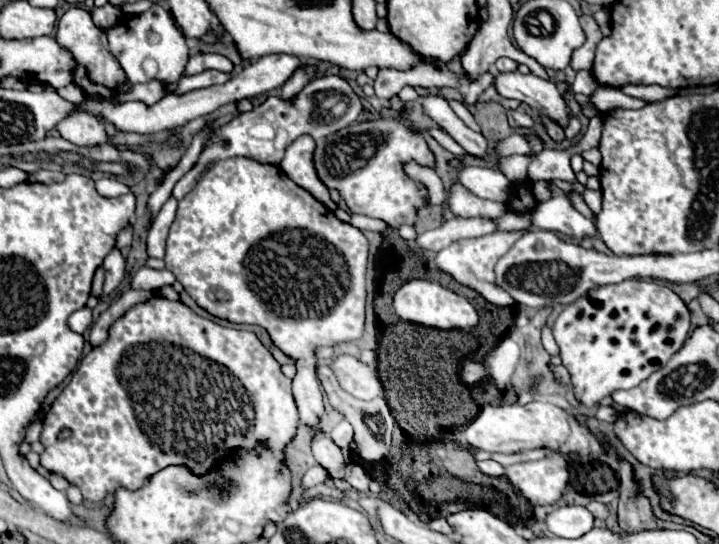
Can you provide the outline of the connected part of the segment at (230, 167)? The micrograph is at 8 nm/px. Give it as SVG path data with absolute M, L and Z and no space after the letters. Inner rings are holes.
M228 158L224 162L214 164L202 176L198 186L178 202L178 212L176 212L176 218L170 226L170 234L166 240L164 262L166 262L166 268L172 270L176 280L184 286L184 290L196 300L196 304L202 306L204 310L208 310L212 316L234 322L234 324L256 324L256 326L262 326L268 330L272 342L288 358L294 360L296 376L292 380L292 392L294 392L294 400L296 400L298 412L300 412L300 420L306 424L316 424L318 416L324 410L322 394L320 394L320 380L316 376L316 368L318 368L316 350L320 346L336 346L340 342L354 342L362 336L362 332L364 332L364 304L366 304L366 258L368 258L368 240L364 238L364 234L358 228L354 228L346 222L340 222L330 208L326 208L310 192L300 188L296 182L292 182L280 168L260 164L250 158Z

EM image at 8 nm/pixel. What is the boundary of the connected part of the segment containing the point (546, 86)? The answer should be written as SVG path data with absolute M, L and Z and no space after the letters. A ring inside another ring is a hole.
M520 72L498 74L496 90L506 98L514 98L518 102L528 104L532 110L538 110L540 116L550 118L562 128L566 128L570 122L572 110L558 92L556 84L550 80L542 80L532 74L524 76Z

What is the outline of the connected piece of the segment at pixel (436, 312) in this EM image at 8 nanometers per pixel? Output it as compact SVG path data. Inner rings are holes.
M430 280L404 282L398 288L398 292L394 294L394 310L402 320L416 322L422 326L440 328L440 330L450 330L450 328L468 330L478 324L478 314L476 314L474 306L470 306L470 302L464 296L440 286L438 282L430 282Z

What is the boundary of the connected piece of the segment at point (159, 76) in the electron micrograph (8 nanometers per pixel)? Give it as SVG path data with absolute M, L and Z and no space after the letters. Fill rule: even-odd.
M152 6L148 12L138 14L138 16L128 16L122 18L114 28L106 30L108 42L110 42L110 52L118 60L120 68L124 70L126 80L120 84L120 92L132 90L132 86L140 82L150 82L150 80L160 80L160 82L180 82L184 76L184 66L190 58L186 38L172 20L170 12L166 12L162 6ZM152 60L156 64L156 72L148 74L144 68L144 62Z

